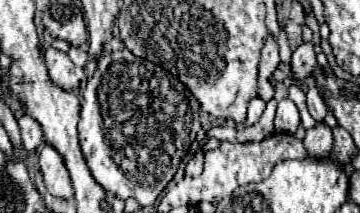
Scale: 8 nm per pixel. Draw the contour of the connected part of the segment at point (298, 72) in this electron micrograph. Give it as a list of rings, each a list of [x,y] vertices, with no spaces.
[[[303,42],[299,48],[293,50],[293,56],[291,56],[291,72],[293,72],[293,80],[297,84],[301,84],[303,80],[307,80],[315,66],[317,66],[317,60],[315,60],[315,50],[313,50],[313,44],[311,42]]]

